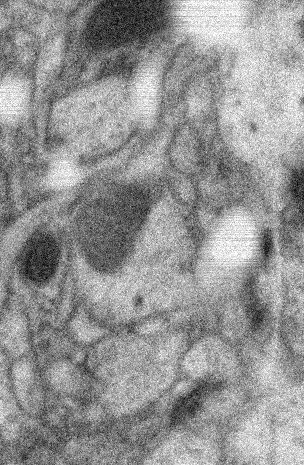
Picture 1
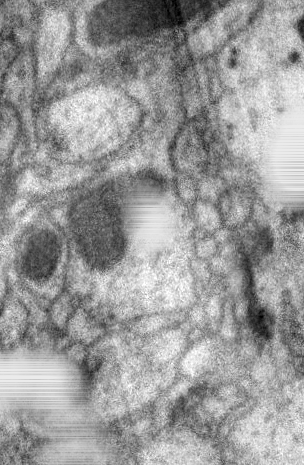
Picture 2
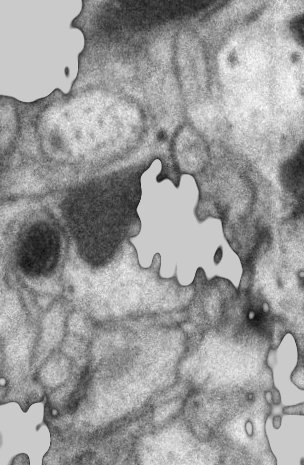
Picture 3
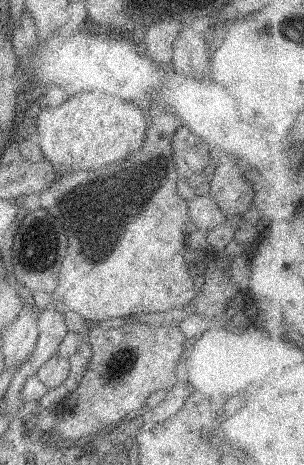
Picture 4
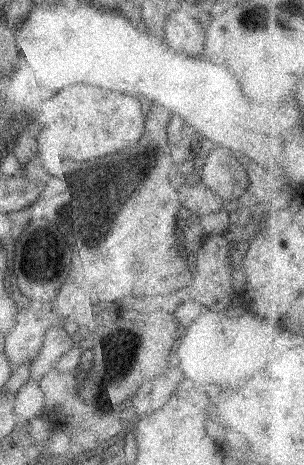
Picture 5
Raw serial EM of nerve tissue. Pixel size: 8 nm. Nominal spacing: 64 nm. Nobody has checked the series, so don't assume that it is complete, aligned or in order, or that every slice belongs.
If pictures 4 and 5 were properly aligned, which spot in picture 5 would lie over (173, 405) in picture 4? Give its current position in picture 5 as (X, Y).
(169, 392)

